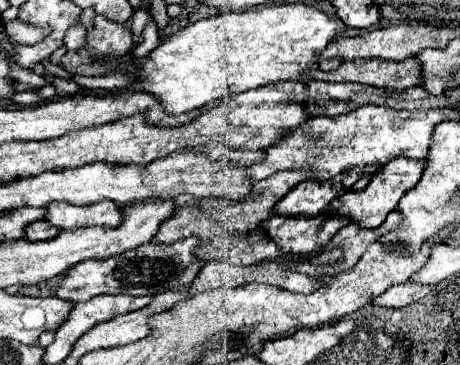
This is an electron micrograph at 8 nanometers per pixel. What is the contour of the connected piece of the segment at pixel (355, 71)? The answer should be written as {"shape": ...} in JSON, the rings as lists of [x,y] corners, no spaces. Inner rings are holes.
{"shape":[[[381,58],[355,60],[355,62],[343,62],[337,70],[331,72],[307,70],[307,76],[325,82],[363,82],[391,90],[405,90],[411,86],[419,86],[421,82],[419,62],[415,58],[405,58],[401,62]]]}

